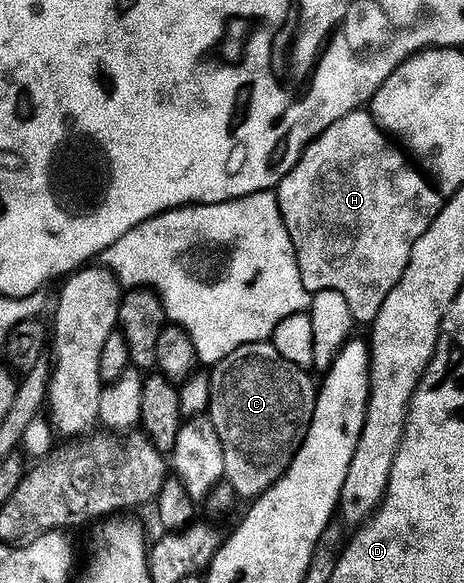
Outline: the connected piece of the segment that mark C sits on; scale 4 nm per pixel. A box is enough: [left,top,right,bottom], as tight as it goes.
[206,340,318,497]

